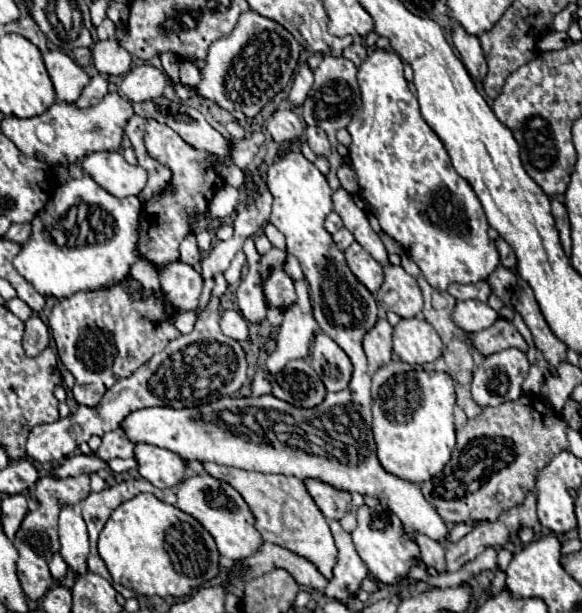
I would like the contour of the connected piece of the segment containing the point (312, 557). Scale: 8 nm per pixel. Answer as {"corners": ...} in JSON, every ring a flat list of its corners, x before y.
{"corners":[[203,463,203,469,211,477,229,483,233,489,241,493,241,497,245,499,245,503,249,505,255,517,255,529,261,533,263,541,269,541,273,545,289,549,291,553,299,557,305,557,317,567,317,571,325,579,333,577,333,567,337,563,337,547,335,547,331,529,327,525,327,519,323,517,321,509,311,499,303,479,275,475,275,473,245,471,237,467,223,467,217,463]]}

